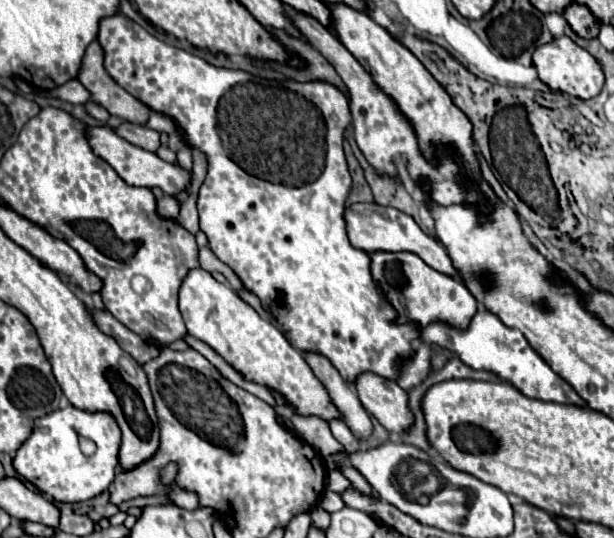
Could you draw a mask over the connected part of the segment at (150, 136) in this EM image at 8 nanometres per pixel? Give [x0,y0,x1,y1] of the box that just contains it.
[116,123,160,151]

